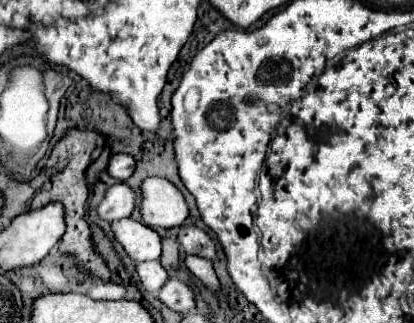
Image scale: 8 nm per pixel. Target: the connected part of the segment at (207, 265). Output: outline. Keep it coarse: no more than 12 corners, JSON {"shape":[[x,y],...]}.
{"shape":[[187,256],[185,264],[209,290],[219,292],[211,260]]}

